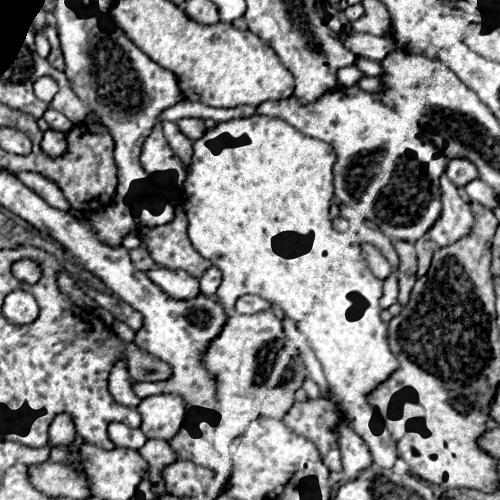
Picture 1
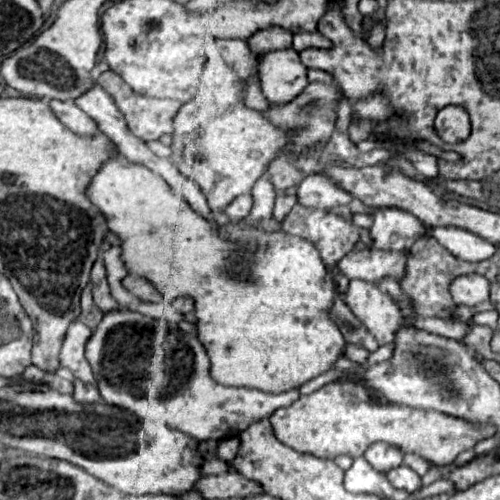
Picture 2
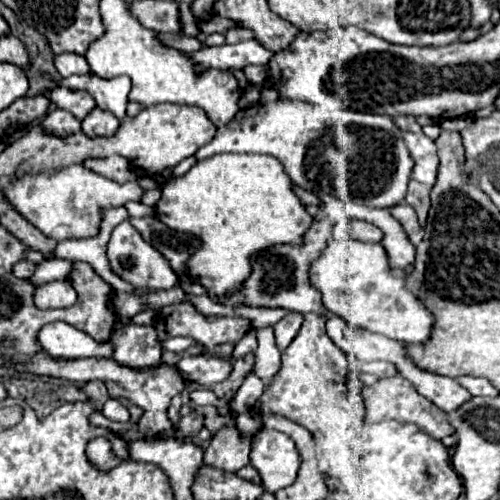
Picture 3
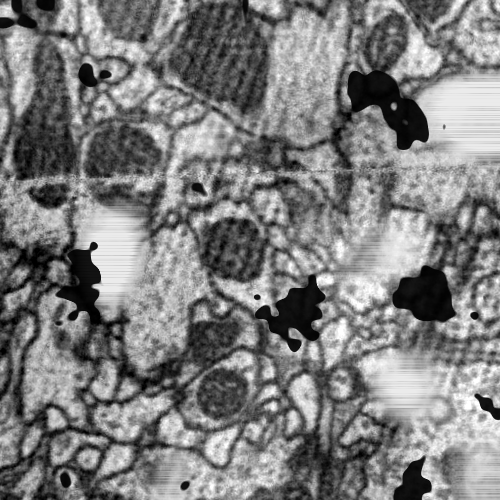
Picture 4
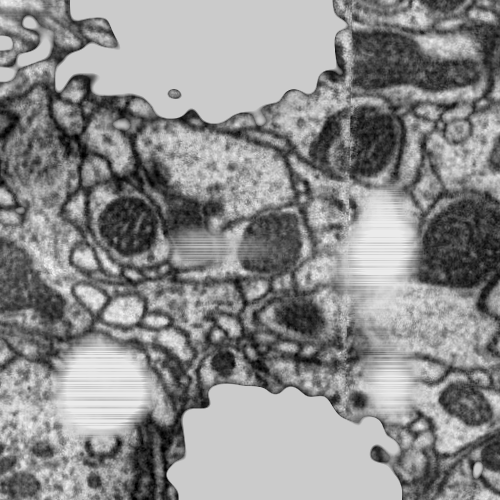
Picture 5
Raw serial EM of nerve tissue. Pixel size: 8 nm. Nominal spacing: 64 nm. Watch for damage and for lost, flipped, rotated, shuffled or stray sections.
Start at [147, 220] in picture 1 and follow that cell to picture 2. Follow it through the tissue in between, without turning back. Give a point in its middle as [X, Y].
[370, 264]

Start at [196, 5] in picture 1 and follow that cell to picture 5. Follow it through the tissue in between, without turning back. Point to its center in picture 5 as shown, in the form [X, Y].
[104, 136]

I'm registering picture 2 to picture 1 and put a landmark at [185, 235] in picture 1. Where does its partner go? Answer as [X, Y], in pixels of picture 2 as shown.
[321, 248]

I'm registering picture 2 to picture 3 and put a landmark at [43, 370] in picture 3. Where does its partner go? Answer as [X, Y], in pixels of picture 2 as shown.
[491, 217]

